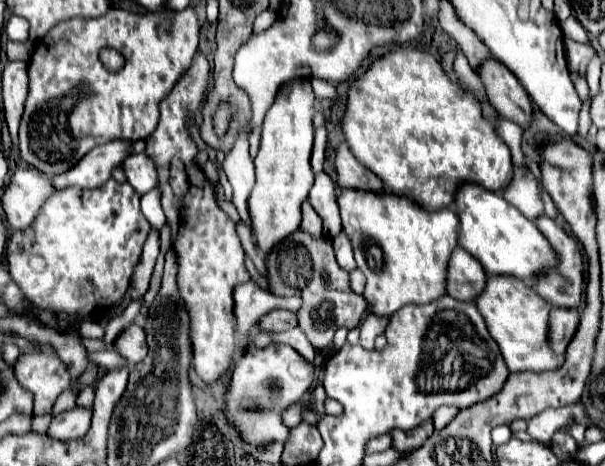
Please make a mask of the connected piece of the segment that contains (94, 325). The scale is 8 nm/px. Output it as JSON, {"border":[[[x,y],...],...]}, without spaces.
{"border":[[[83,321],[79,325],[79,333],[81,337],[89,337],[89,339],[101,339],[105,335],[105,327],[97,321]]]}

